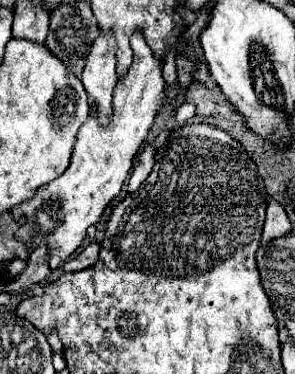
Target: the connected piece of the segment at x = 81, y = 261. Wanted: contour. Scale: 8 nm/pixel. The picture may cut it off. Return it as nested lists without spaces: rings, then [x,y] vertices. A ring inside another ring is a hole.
[[[89,243],[87,247],[83,247],[81,253],[77,253],[77,255],[71,257],[71,259],[67,259],[67,261],[63,263],[63,269],[65,269],[65,271],[73,271],[73,273],[75,273],[75,271],[83,271],[83,269],[95,265],[97,255],[99,255],[99,245],[97,245],[97,243]]]

